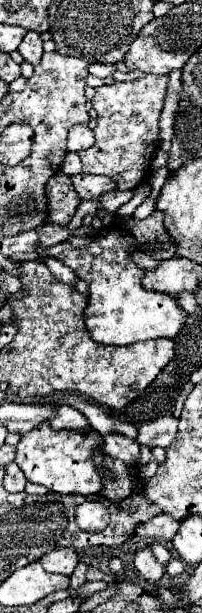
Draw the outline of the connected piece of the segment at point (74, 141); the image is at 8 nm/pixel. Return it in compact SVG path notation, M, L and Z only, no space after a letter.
M75 124L69 128L69 138L67 138L67 150L69 152L79 152L89 146L93 146L93 132L87 124Z

